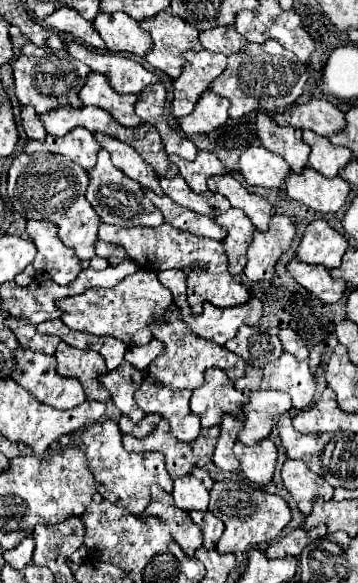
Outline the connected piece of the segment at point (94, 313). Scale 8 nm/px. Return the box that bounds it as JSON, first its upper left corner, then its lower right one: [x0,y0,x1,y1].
[56,270,172,346]

